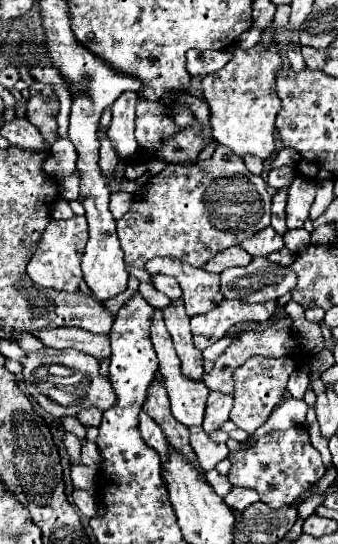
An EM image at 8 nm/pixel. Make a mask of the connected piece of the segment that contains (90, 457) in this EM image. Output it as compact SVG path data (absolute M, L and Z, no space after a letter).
M85 439L85 441L81 443L81 459L79 459L79 463L93 467L93 465L97 465L99 461L101 461L101 459L99 459L99 455L97 455L97 445L95 445L93 441Z

